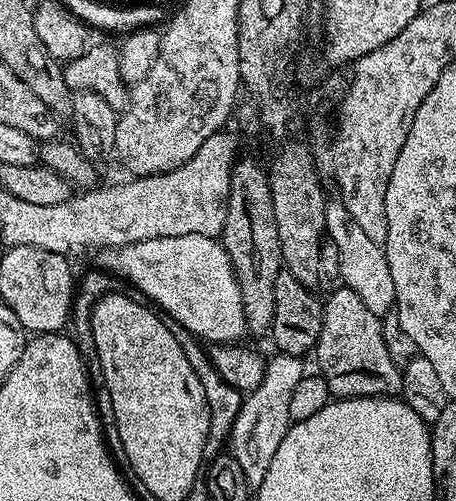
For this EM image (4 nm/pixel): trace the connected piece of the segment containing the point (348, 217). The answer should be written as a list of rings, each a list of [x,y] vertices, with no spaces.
[[[335,198],[328,203],[325,210],[326,235],[337,246],[337,259],[341,262],[339,280],[342,287],[353,290],[353,294],[361,297],[361,302],[373,310],[380,318],[395,306],[393,278],[389,274],[389,262],[384,245],[373,242],[361,230],[361,225],[353,219],[353,214],[345,210],[343,201]]]

